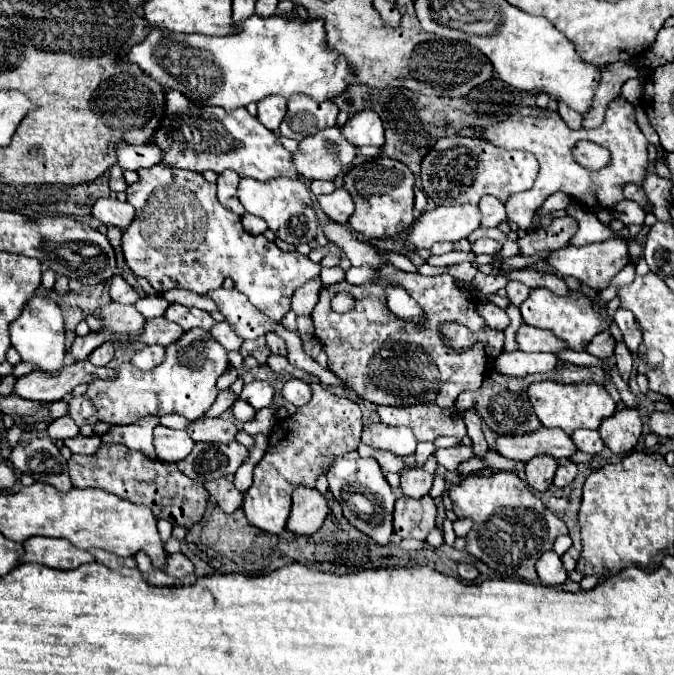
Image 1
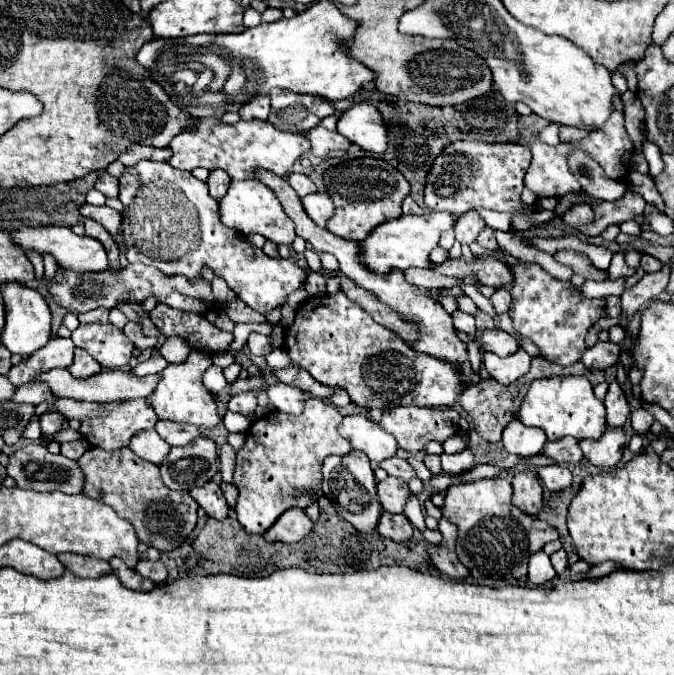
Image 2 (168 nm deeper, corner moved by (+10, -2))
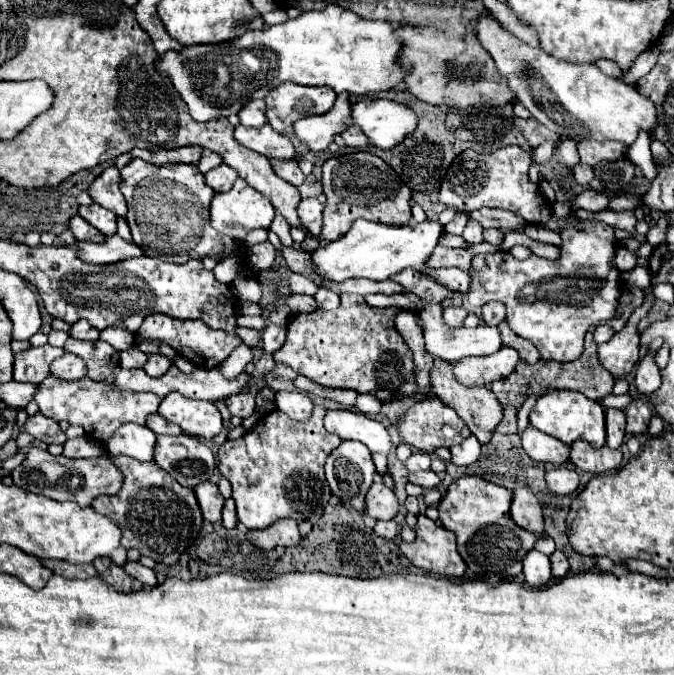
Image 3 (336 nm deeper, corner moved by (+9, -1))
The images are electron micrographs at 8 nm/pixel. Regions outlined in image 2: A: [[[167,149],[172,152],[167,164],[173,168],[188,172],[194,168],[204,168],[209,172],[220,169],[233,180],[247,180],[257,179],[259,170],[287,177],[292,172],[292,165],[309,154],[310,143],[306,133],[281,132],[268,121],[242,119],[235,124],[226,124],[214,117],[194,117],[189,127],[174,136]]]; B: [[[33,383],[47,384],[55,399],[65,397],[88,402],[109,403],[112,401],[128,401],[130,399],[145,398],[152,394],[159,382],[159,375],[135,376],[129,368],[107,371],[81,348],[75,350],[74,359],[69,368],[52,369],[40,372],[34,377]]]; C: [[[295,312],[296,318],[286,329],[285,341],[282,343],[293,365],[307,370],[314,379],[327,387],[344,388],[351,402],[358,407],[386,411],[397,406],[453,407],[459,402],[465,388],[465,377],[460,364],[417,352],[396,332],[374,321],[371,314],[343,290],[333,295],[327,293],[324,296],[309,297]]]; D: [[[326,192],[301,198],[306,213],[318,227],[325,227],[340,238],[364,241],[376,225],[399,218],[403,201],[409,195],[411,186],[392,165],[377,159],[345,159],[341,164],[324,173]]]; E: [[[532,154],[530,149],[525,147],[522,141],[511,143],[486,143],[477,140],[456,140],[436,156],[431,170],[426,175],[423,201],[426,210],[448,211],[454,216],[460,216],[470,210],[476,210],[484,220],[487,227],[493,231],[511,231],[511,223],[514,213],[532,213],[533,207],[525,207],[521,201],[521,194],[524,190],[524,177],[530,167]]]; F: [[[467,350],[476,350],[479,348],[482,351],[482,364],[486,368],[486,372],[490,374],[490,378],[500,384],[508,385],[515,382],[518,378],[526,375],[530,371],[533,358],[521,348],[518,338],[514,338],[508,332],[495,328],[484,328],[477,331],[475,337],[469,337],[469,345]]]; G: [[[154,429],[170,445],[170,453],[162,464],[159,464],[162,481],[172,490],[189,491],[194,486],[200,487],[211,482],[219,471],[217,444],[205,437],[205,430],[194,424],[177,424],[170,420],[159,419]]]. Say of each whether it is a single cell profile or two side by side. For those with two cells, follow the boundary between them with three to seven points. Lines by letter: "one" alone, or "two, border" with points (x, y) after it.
A: one
B: two, border (67, 368), (75, 377), (87, 377), (103, 369)
C: one
D: two, border (326, 191), (333, 201), (334, 211), (325, 226)
E: two, border (475, 209), (485, 207), (495, 211), (513, 213)
F: two, border (520, 348), (506, 356), (500, 356), (485, 350), (482, 352)
G: two, border (204, 437), (198, 436), (186, 445), (171, 447)

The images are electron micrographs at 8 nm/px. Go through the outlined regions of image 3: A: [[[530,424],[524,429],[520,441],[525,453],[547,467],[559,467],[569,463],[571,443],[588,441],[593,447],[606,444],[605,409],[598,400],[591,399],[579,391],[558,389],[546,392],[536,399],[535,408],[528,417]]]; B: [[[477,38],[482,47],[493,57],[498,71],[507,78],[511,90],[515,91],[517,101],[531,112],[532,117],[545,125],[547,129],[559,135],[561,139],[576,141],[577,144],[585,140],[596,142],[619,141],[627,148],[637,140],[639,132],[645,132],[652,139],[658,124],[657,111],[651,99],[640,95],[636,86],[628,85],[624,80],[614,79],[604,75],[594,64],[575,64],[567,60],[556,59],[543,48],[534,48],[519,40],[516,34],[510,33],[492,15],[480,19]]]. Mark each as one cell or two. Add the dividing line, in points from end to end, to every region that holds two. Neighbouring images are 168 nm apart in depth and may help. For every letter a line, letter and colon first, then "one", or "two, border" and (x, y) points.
A: two, border (530, 424), (550, 436), (569, 446)
B: one

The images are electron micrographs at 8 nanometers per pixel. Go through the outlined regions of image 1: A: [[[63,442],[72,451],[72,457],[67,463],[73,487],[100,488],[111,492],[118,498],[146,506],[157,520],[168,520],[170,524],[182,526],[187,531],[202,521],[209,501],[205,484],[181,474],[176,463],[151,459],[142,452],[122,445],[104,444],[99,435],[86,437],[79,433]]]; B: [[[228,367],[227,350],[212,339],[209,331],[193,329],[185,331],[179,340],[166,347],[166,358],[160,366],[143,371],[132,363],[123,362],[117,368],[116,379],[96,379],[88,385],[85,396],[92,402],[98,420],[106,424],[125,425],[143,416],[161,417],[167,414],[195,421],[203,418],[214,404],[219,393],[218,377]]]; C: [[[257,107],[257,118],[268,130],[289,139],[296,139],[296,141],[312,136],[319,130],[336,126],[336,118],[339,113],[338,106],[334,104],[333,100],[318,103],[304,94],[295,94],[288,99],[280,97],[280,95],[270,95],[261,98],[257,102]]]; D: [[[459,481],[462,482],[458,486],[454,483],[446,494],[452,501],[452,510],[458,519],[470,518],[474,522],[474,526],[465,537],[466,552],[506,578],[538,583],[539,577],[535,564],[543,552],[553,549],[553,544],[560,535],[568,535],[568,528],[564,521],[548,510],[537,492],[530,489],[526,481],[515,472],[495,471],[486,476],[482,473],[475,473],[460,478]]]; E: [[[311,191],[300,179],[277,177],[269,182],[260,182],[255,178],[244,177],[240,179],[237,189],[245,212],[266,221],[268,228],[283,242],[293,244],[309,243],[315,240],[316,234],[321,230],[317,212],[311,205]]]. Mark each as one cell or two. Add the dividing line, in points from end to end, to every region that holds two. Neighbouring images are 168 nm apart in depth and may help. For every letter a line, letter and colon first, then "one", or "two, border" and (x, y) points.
A: two, border (102, 442), (94, 453), (72, 453)
B: one
C: two, border (287, 99), (286, 111), (279, 124), (278, 132)
D: one
E: one

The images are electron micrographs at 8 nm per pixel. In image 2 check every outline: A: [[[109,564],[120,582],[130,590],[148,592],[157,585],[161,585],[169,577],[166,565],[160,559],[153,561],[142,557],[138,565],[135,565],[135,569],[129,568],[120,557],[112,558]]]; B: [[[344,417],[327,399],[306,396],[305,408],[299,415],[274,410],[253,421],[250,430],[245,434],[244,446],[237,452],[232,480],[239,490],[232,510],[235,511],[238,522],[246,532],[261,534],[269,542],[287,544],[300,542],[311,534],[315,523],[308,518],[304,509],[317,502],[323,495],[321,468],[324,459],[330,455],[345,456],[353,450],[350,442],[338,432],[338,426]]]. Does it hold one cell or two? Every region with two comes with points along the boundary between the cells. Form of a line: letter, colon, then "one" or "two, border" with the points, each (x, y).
A: two, border (134, 571), (146, 578), (157, 584)
B: two, border (304, 508), (299, 506), (290, 507), (273, 522), (263, 535)

